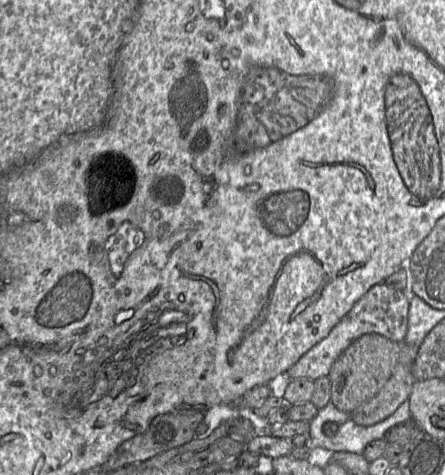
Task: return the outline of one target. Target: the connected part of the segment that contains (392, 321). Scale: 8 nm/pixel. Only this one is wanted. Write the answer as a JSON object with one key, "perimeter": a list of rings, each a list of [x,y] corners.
{"perimeter":[[[384,283],[371,287],[352,307],[352,309],[334,326],[330,333],[307,351],[286,372],[292,379],[309,378],[313,381],[328,376],[337,358],[356,339],[364,334],[377,333],[401,343],[408,329],[409,294]]]}

